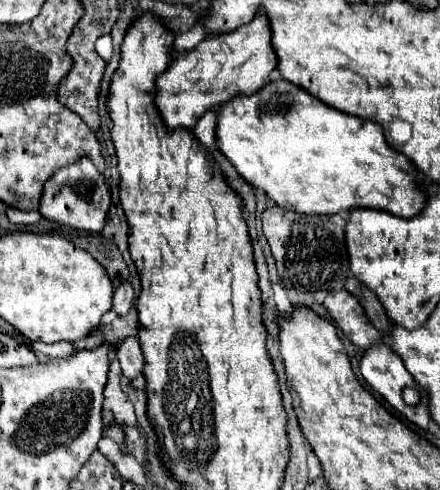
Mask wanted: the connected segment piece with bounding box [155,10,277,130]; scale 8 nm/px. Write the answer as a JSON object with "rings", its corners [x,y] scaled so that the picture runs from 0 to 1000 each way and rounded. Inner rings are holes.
{"rings":[[[589,20],[566,49],[507,73],[470,73],[439,102],[393,118],[380,151],[357,159],[352,220],[361,224],[380,265],[439,265],[443,249],[470,224],[489,224],[516,200],[543,192],[580,192],[593,184],[593,176],[607,171],[611,151],[625,143],[630,127],[616,94],[611,41],[598,20]]]}

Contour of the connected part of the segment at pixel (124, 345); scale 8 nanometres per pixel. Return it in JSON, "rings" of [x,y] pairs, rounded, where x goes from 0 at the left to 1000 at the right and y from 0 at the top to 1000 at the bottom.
{"rings":[[[293,686],[266,706],[266,731],[275,739],[275,755],[284,771],[302,776],[320,767],[330,735],[325,735],[325,718],[320,718],[320,702],[311,686]]]}

